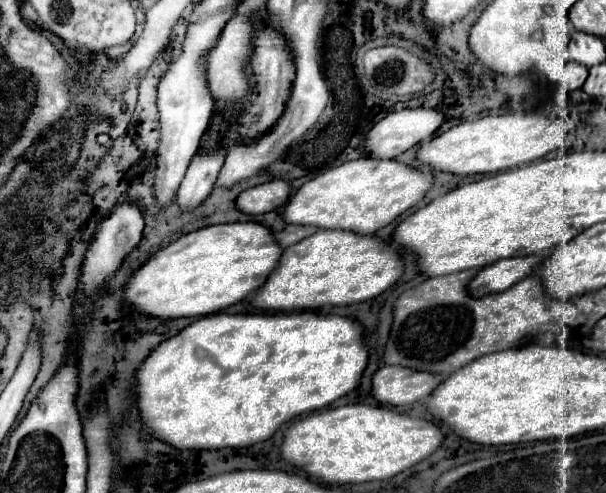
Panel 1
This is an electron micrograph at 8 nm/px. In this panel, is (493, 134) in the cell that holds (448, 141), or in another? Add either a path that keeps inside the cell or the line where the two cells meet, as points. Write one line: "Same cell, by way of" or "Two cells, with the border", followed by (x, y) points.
Same cell, by way of (462, 136)

